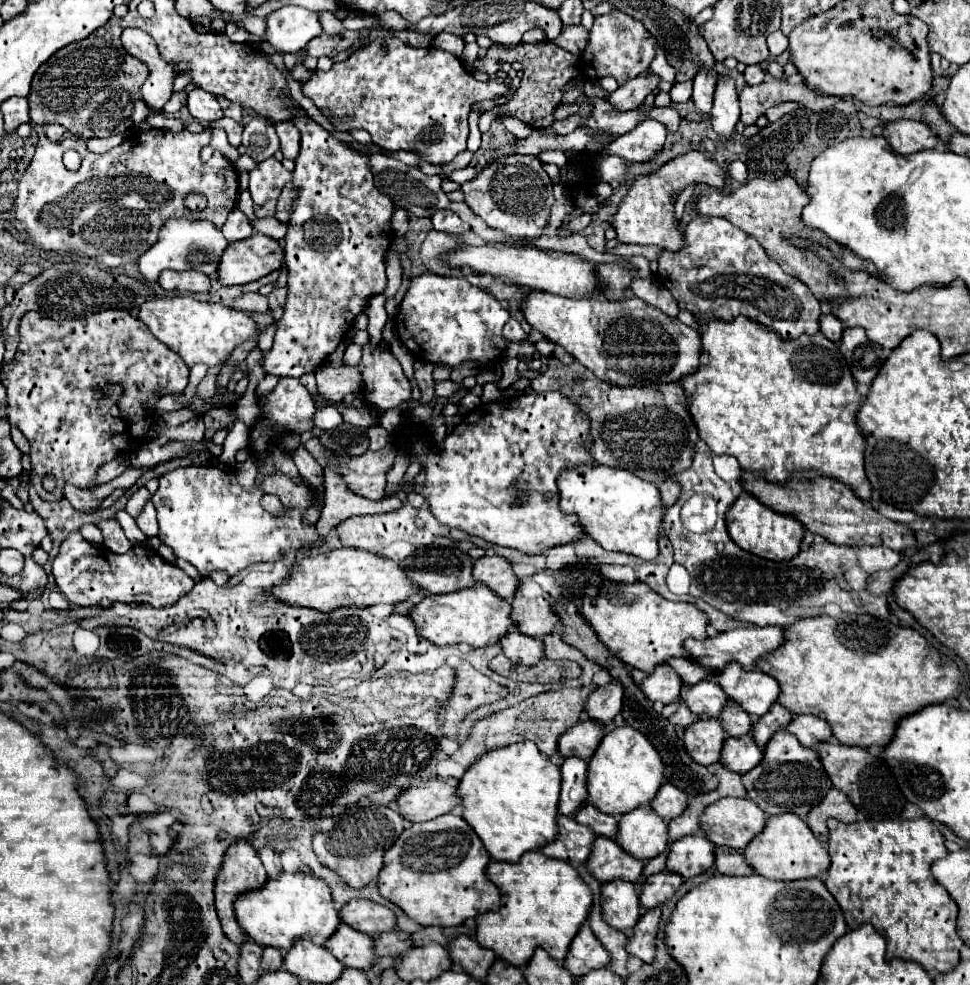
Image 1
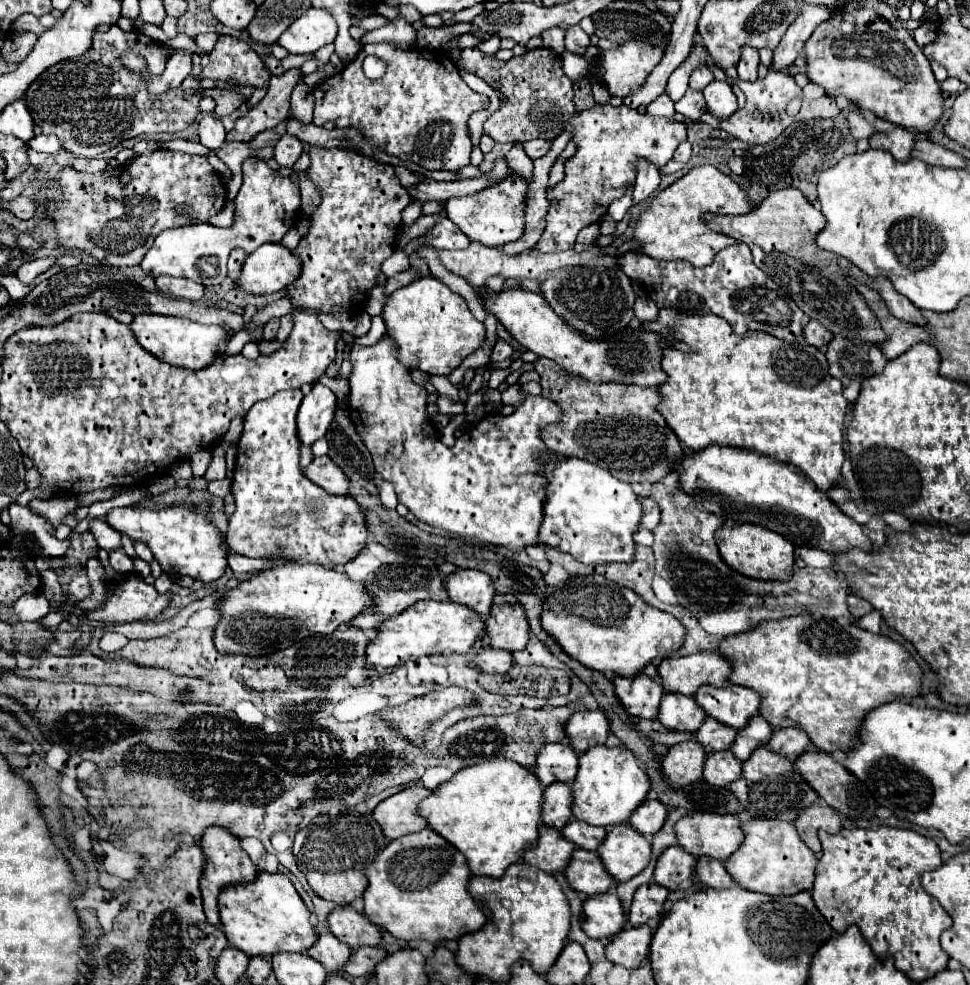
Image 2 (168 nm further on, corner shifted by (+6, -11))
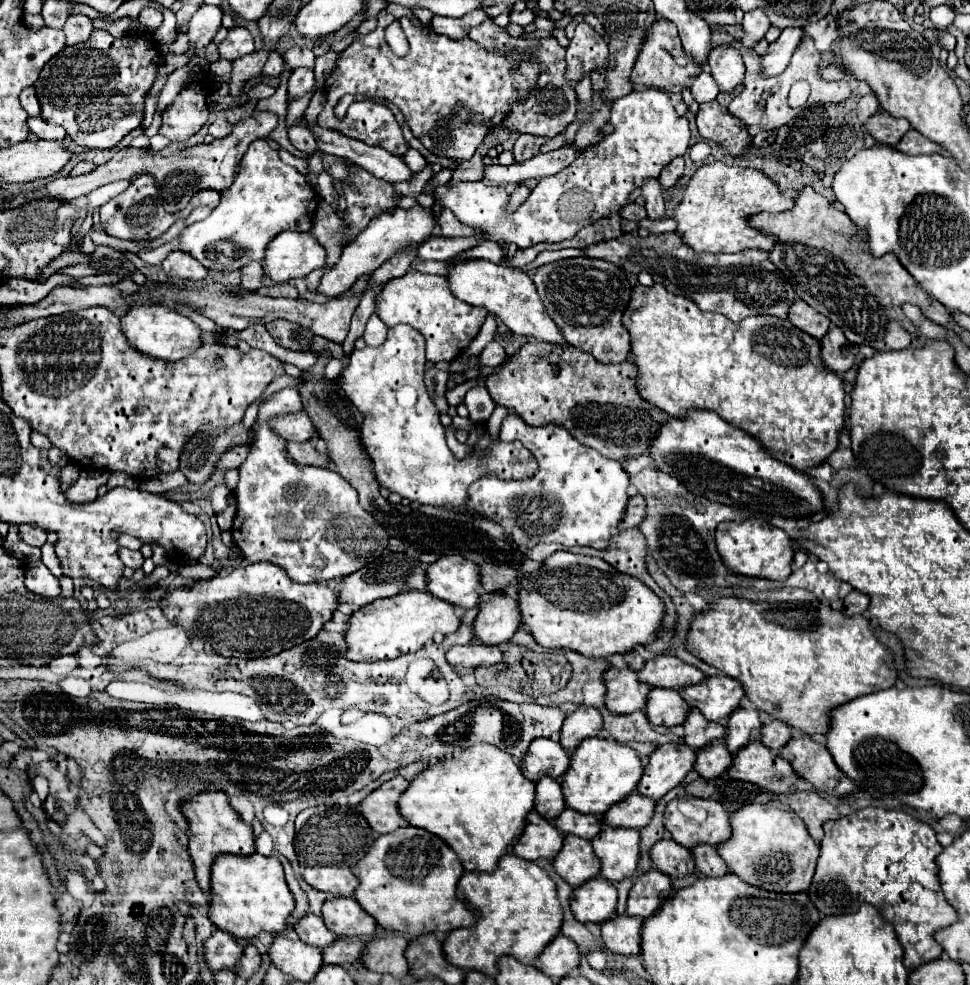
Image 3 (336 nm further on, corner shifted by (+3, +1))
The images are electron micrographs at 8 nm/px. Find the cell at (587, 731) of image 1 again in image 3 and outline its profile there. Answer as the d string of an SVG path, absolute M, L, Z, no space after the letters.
M544 738L532 740L528 752L540 764L540 770L534 776L528 776L532 782L536 782L542 776L550 776L558 780L570 766L570 752L560 742L544 740Z

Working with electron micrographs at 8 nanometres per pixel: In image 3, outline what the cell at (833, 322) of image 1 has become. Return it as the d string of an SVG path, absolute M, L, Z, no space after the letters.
M796 300L792 304L792 308L788 310L788 318L790 322L800 328L802 332L808 332L810 336L814 336L816 340L822 340L822 336L828 332L830 328L830 320L822 314L818 314L812 306L808 306L804 300Z

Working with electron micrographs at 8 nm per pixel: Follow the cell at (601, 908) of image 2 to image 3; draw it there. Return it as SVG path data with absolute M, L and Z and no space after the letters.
M592 878L572 892L570 910L580 922L602 924L616 910L616 888L612 882Z

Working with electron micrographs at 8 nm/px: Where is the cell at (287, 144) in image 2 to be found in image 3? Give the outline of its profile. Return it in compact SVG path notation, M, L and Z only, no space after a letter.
M292 126L288 130L288 138L292 142L292 146L304 154L314 154L318 148L316 148L316 140L314 140L314 134L308 130L308 128L302 128L302 126Z

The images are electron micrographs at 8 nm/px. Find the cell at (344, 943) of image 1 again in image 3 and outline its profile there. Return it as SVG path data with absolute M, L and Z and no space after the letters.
M308 912L304 918L300 918L292 928L302 942L316 946L316 948L324 948L336 940L336 934L332 934L326 928L326 924L322 922L322 918L312 912Z

